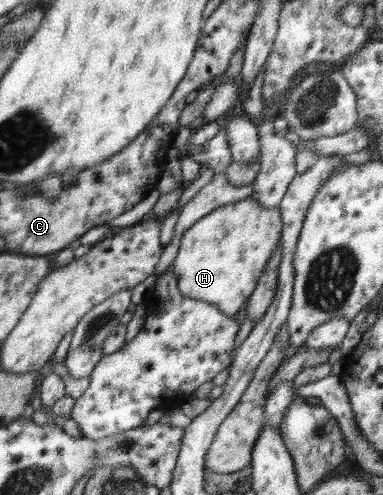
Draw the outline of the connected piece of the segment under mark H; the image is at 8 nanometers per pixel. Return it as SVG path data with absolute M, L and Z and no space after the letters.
M251 198L221 206L209 212L207 216L203 216L201 220L197 220L193 226L190 226L181 238L180 247L171 268L172 273L177 277L179 292L189 298L209 302L231 317L248 302L269 257L273 255L273 249L280 240L281 234L282 218L279 207L265 208Z

